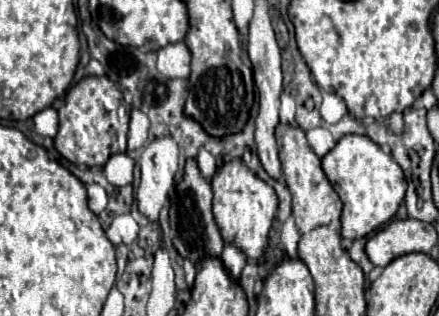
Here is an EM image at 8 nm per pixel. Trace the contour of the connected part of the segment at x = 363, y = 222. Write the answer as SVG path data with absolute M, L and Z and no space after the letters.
M344 135L334 149L322 157L322 169L342 199L340 223L342 237L346 239L360 239L388 223L404 201L406 179L400 165L366 135Z

